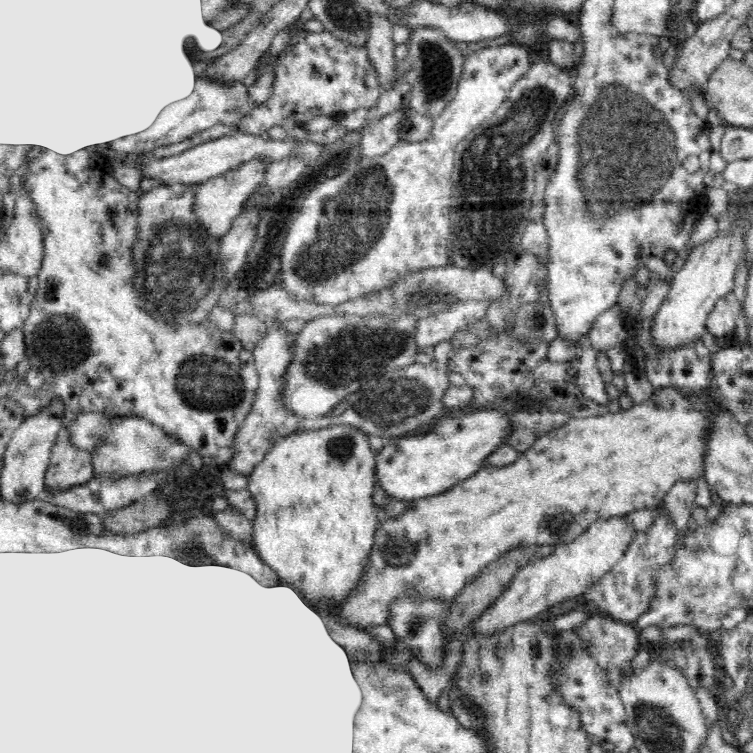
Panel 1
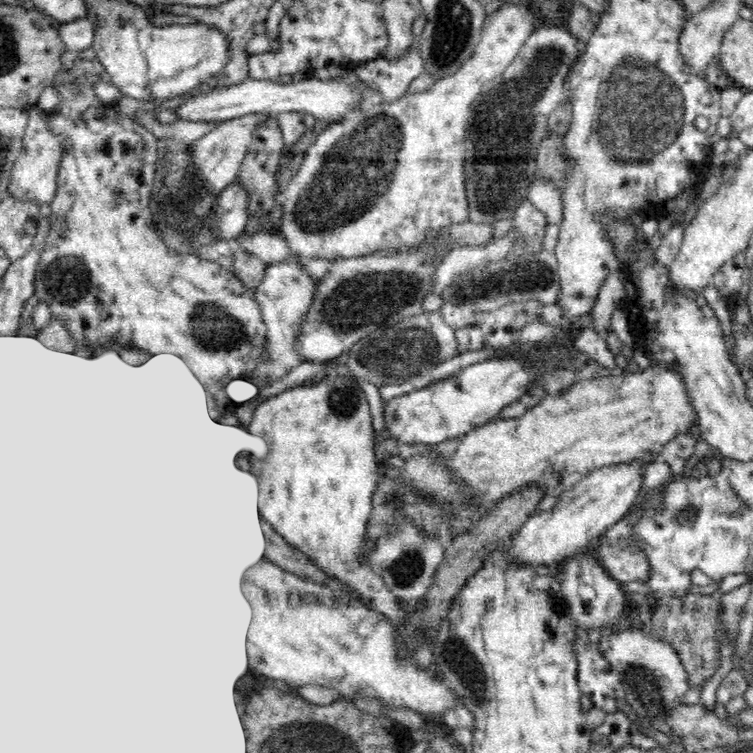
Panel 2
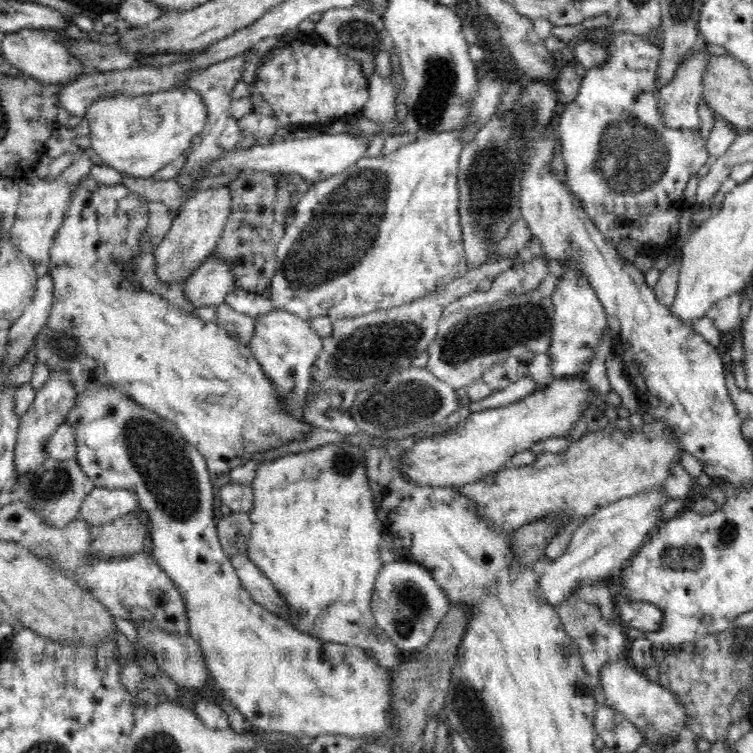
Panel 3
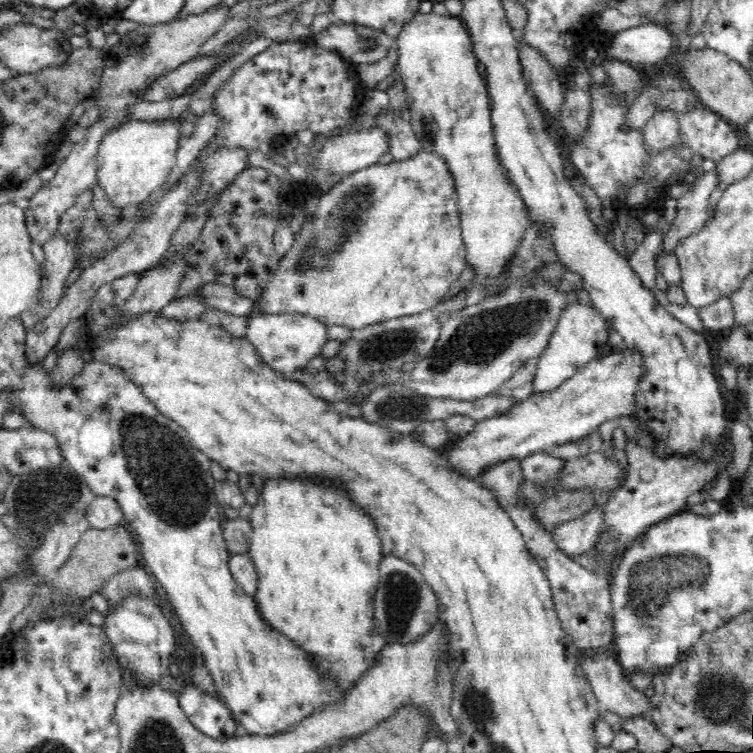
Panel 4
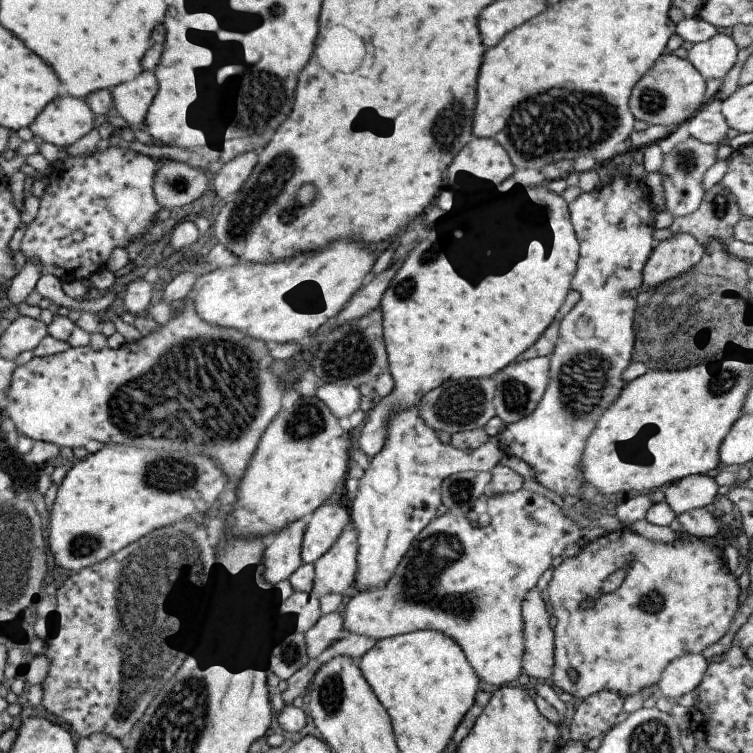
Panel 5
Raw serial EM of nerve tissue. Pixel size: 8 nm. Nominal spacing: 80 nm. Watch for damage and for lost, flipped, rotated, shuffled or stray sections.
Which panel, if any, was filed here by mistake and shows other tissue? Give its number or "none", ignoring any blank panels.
5

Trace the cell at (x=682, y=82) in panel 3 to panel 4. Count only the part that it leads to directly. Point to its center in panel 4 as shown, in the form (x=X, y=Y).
(x=662, y=131)

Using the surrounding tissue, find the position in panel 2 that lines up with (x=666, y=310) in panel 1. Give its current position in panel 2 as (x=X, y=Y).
(x=672, y=269)

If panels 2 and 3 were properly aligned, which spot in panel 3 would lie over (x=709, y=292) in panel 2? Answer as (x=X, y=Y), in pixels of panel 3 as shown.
(x=704, y=331)

